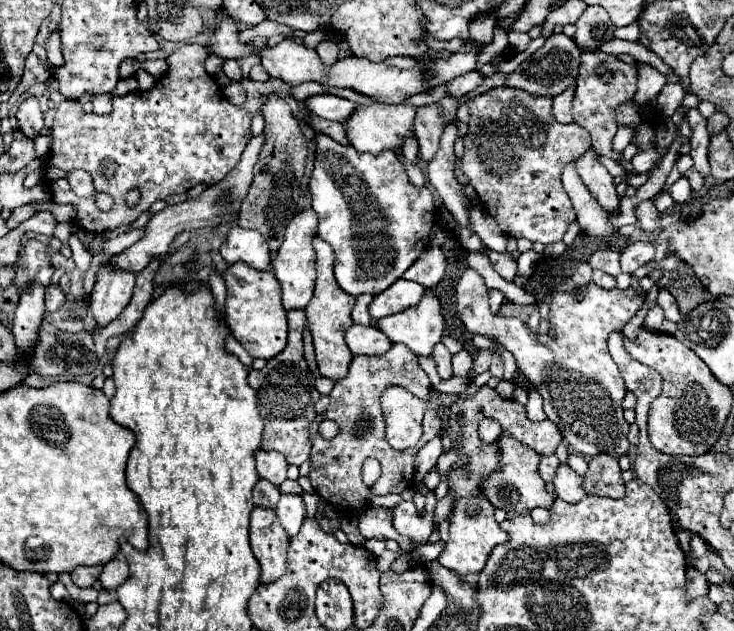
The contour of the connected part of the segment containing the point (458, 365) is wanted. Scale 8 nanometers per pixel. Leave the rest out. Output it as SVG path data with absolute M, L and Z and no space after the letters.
M461 350L452 358L453 373L458 377L466 377L473 365L472 356L466 351Z

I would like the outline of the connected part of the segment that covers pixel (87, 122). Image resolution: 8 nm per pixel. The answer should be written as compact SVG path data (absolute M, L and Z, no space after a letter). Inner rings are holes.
M183 45L173 55L167 57L169 71L149 89L149 91L135 91L125 97L113 99L113 109L107 115L83 113L81 103L77 101L61 101L55 109L55 125L53 125L53 147L47 157L47 165L55 165L63 171L85 169L97 193L109 193L113 197L113 207L109 211L101 211L95 203L95 197L77 197L67 179L57 179L47 185L49 195L55 203L73 203L77 211L77 225L101 233L107 229L117 229L121 225L133 223L143 211L147 211L155 201L165 199L171 193L187 193L197 183L215 185L219 183L237 163L239 157L251 139L251 115L245 109L231 105L221 87L217 85L215 77L205 71L207 49L201 45ZM137 187L141 191L141 201L135 207L127 207L123 201L129 189Z

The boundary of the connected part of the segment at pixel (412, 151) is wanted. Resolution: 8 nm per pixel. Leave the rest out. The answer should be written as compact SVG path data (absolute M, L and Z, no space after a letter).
M407 137L407 139L405 139L405 143L403 143L403 153L405 153L407 161L411 161L411 163L417 163L417 161L419 161L419 157L417 157L419 147L417 147L417 139L415 139L415 137Z

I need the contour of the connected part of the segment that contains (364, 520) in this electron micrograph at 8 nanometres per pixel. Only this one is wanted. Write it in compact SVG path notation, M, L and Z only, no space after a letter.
M369 507L359 517L359 531L365 539L397 539L399 533L391 525L391 511L383 507Z

